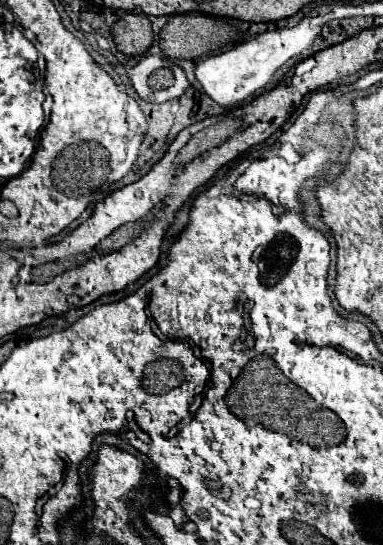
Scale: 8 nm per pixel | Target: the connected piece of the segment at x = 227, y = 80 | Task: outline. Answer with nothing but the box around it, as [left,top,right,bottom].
[196,28,288,106]

